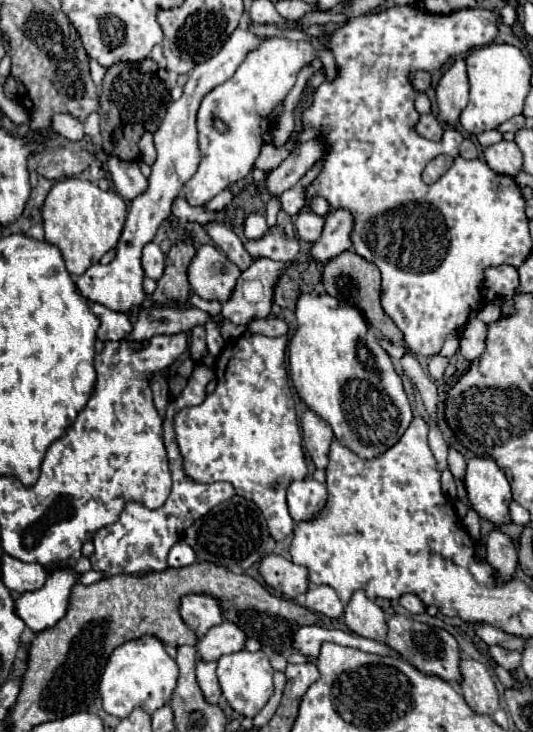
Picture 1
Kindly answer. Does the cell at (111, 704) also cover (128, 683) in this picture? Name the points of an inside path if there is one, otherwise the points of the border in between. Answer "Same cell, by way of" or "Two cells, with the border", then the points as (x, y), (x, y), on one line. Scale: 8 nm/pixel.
Same cell, by way of (117, 692)

